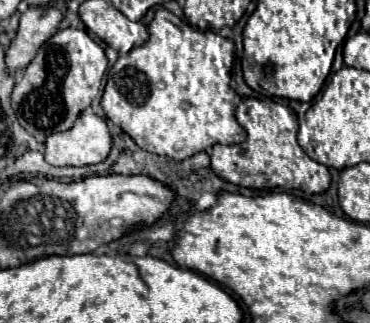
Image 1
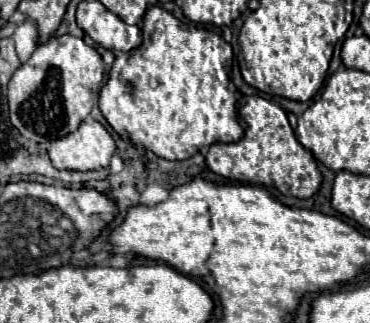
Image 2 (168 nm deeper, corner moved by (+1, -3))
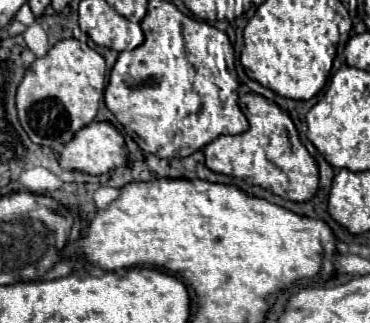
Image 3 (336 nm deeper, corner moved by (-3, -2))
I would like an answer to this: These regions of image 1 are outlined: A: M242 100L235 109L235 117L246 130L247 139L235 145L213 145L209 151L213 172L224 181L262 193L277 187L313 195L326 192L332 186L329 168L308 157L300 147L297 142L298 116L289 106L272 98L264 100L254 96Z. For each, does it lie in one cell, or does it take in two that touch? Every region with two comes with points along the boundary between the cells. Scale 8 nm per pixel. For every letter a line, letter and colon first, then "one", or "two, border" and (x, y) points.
A: one

